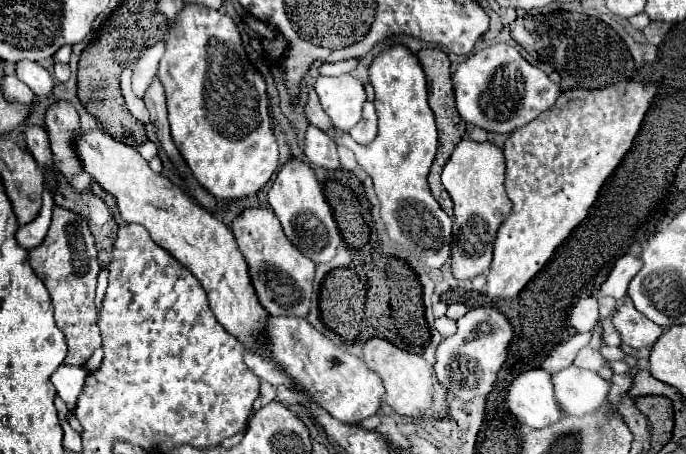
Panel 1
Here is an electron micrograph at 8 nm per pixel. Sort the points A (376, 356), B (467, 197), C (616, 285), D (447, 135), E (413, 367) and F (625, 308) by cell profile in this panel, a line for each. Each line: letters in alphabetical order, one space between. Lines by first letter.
A E
B
C
D
F

